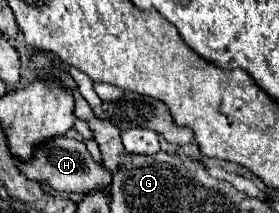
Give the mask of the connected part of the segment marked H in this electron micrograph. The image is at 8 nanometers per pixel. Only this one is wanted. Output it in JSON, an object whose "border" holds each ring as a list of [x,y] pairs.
{"border":[[[65,136],[47,140],[47,144],[41,144],[39,152],[35,152],[35,160],[31,160],[31,164],[19,164],[19,170],[29,180],[49,184],[57,192],[75,192],[75,194],[83,196],[93,190],[99,190],[105,196],[109,196],[111,172],[103,166],[103,162],[93,160],[93,156],[87,152],[83,142],[77,142],[77,140],[71,140]]]}

